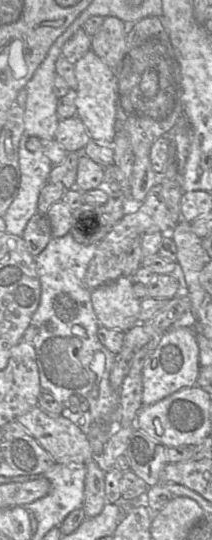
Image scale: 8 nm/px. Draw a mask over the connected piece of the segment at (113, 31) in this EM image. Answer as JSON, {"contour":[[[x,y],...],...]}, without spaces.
{"contour":[[[105,17],[100,29],[91,37],[91,50],[112,70],[125,54],[128,26],[116,17]]]}

